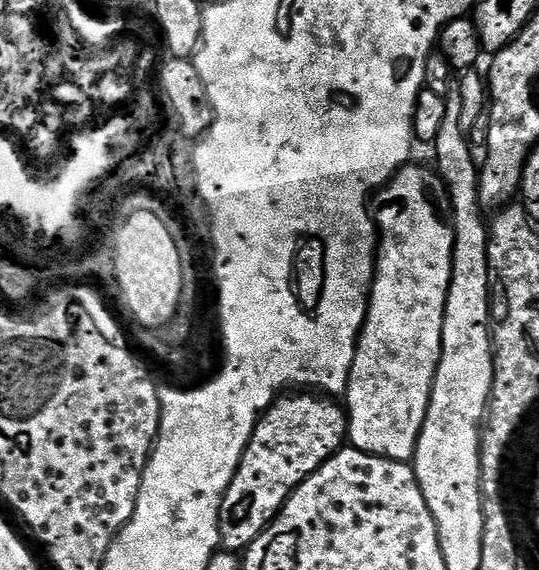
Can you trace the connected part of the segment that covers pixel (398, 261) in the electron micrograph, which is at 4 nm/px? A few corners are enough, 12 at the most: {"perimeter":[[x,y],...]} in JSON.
{"perimeter":[[406,165],[379,191],[348,442],[412,460],[441,356],[453,224]]}

